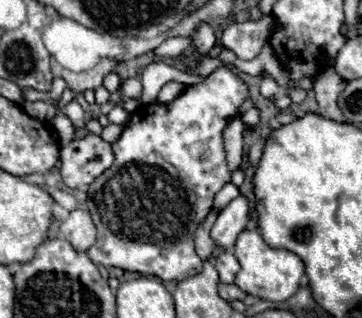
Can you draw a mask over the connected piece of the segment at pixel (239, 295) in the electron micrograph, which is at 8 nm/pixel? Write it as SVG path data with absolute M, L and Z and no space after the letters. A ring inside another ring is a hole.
M218 283L218 293L220 293L220 297L226 299L226 301L232 301L232 299L244 299L244 297L246 297L246 293L240 291L234 283L232 283L232 285Z

